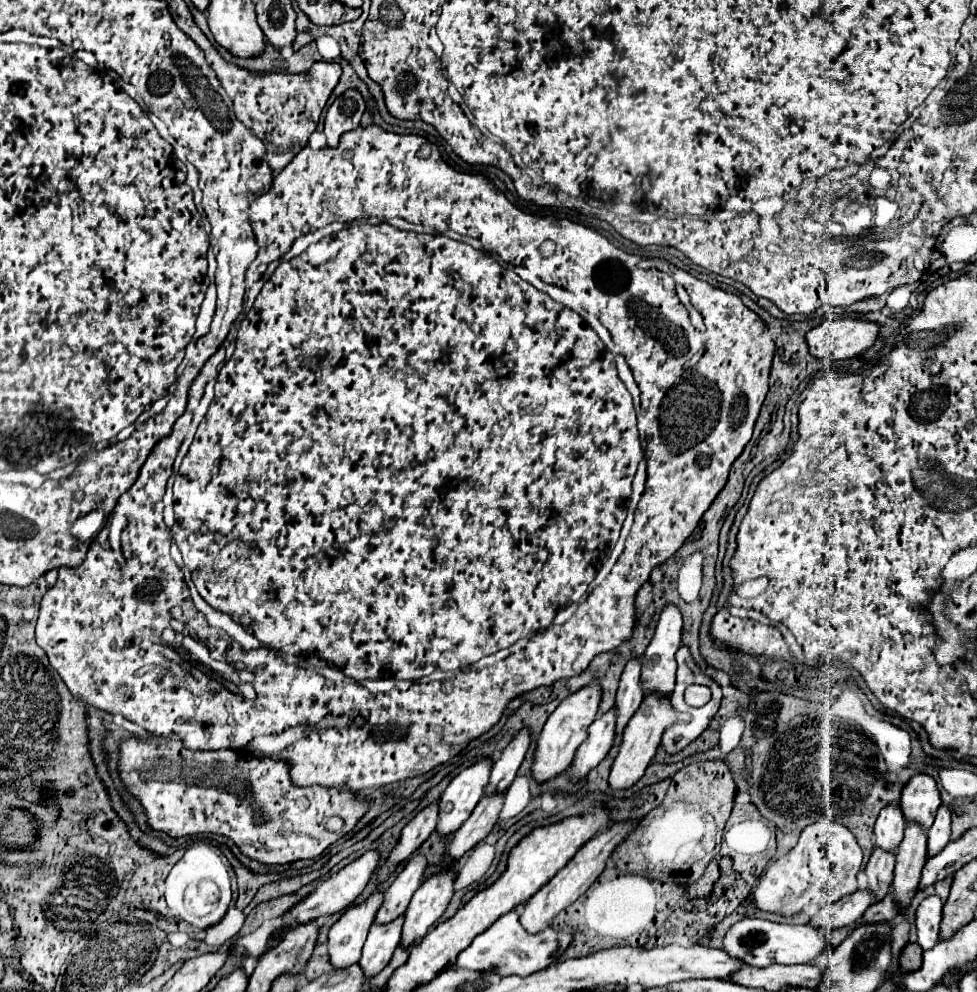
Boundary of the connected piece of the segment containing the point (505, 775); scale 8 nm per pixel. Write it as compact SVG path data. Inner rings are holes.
M522 727L520 733L502 751L502 757L494 763L490 783L486 785L486 795L496 793L496 791L504 791L512 785L512 781L514 781L514 777L516 777L516 773L524 761L524 755L530 747L530 735L532 735L530 729Z

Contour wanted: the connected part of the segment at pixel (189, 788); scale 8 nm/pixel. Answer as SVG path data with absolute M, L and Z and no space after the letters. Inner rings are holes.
M130 737L126 741L122 741L122 753L120 753L120 773L122 773L122 779L128 787L128 791L140 799L140 803L144 805L144 809L148 811L148 825L154 829L154 831L166 831L170 833L172 837L182 837L182 835L196 835L196 833L216 833L216 835L226 835L250 857L262 861L262 863L290 863L290 861L296 861L296 859L312 859L316 855L320 855L330 843L334 843L336 839L340 839L342 835L346 835L356 823L358 819L366 813L368 805L366 801L356 801L356 795L346 791L346 789L326 789L326 787L320 787L320 785L312 785L312 787L294 787L290 777L288 777L288 765L284 761L276 761L276 759L256 759L252 755L246 755L246 753L238 753L238 751L232 751L232 749L222 749L222 751L188 751L180 745L178 739L170 739L170 737L152 737L150 741L142 741L142 739L136 739L136 737ZM330 817L340 817L344 819L344 827L342 831L330 831L326 829L326 823Z

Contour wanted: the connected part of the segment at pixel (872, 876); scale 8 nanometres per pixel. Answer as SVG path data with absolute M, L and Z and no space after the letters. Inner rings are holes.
M872 849L870 861L866 865L868 875L868 889L876 893L876 899L880 901L886 897L890 883L892 883L892 869L896 865L896 853L884 853L884 849Z

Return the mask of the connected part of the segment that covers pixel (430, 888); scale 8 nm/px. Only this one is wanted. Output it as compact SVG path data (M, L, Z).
M442 867L418 887L404 913L400 945L410 947L428 933L428 929L438 921L438 917L446 911L450 899L454 897L454 883L456 871L452 867Z

